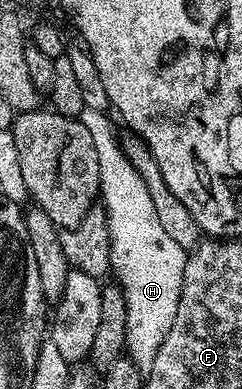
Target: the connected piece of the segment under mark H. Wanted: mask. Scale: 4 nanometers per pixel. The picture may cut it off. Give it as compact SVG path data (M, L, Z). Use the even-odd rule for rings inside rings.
M84 108L80 114L80 122L87 126L91 138L95 142L95 150L99 154L99 178L101 179L100 199L109 217L109 241L111 242L111 272L116 283L120 284L127 298L127 338L125 352L129 359L136 362L142 370L147 370L155 362L155 354L159 354L159 346L167 338L171 330L171 322L175 322L175 314L181 297L183 286L183 270L185 269L186 249L175 242L163 230L159 218L155 215L155 202L151 202L151 194L135 166L127 158L119 143L119 136L113 133L113 124L109 116L99 110Z

